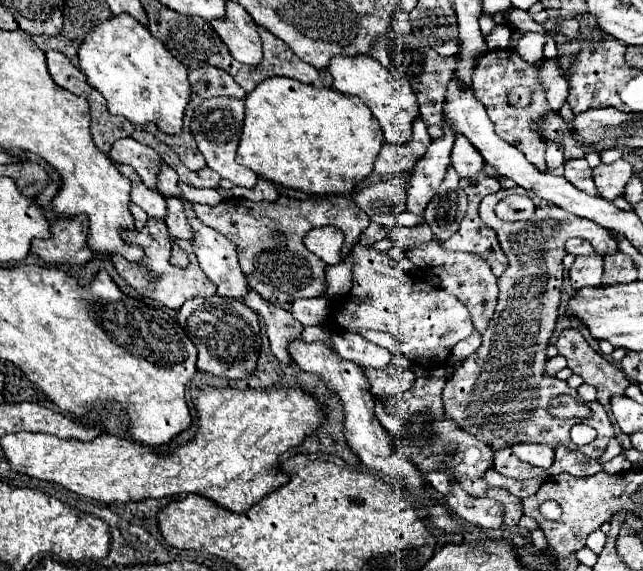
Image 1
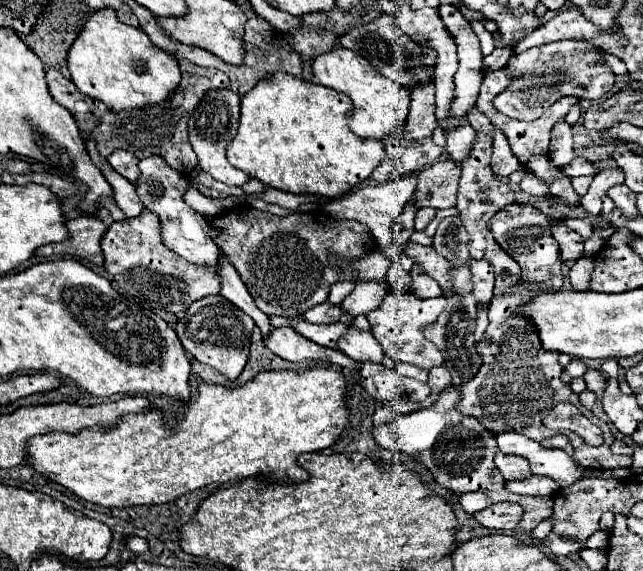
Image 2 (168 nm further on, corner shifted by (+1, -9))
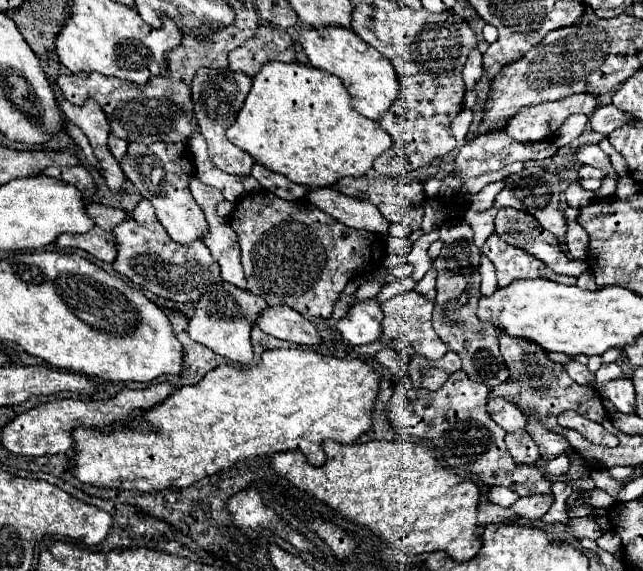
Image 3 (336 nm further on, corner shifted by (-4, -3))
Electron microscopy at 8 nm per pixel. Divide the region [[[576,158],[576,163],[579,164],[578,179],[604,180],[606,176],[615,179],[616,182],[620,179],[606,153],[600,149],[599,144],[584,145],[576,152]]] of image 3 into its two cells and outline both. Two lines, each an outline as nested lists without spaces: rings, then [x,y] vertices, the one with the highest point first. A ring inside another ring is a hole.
[[[599,144],[584,145],[578,152],[576,152],[576,158],[579,165],[590,165],[595,169],[602,170],[607,174],[607,177],[615,179],[617,182],[620,176],[616,174],[612,167],[612,163],[609,162],[609,158],[606,153],[600,149]]]
[[[579,165],[578,169],[578,179],[590,179],[596,178],[599,180],[604,180],[607,174],[603,173],[602,170],[595,169],[595,167],[591,167],[590,165]]]

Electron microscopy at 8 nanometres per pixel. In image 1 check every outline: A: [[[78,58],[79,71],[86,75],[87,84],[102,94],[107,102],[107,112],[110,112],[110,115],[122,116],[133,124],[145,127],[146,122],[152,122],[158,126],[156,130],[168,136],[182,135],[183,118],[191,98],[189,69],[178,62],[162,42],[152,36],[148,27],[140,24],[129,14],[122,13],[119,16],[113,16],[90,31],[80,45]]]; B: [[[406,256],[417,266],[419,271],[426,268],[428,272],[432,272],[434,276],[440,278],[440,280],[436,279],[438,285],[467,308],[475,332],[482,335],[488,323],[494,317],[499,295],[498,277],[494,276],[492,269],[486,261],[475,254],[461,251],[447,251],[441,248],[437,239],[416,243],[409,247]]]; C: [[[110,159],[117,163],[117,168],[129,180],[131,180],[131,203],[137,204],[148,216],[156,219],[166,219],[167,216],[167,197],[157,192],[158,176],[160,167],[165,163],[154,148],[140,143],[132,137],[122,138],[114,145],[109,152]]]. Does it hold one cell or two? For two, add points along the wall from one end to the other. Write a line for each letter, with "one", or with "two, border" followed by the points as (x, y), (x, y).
A: one
B: one
C: two, border (117, 165), (120, 163), (128, 164), (147, 187), (156, 191)

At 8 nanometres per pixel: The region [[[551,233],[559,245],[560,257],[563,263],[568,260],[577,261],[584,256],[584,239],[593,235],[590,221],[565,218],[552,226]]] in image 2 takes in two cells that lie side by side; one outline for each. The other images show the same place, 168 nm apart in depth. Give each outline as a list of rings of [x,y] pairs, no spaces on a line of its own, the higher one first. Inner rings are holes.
[[[565,218],[563,220],[564,225],[571,229],[571,231],[575,231],[578,235],[581,235],[584,239],[588,239],[593,235],[593,226],[590,221],[581,220],[581,219],[570,219]]]
[[[561,221],[552,226],[551,233],[554,241],[559,245],[560,257],[563,263],[568,260],[577,261],[584,256],[584,238],[577,232],[571,231]]]

